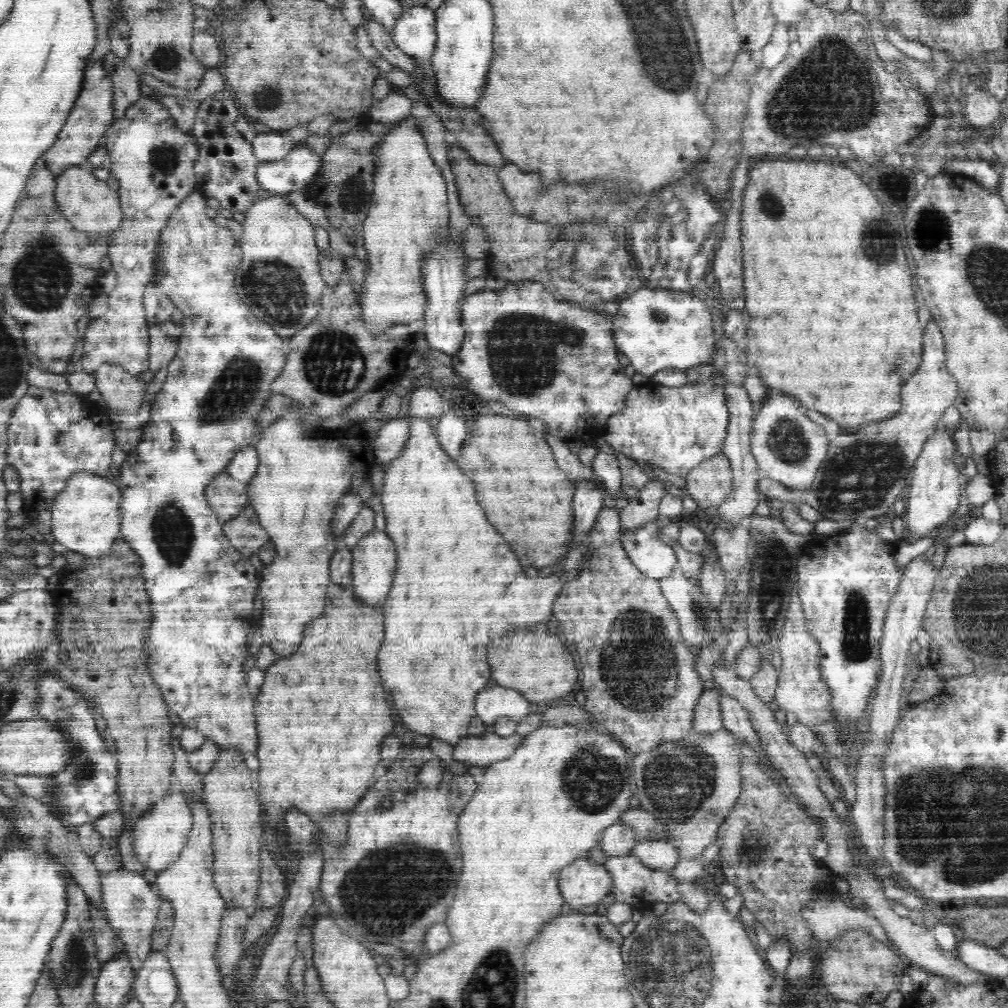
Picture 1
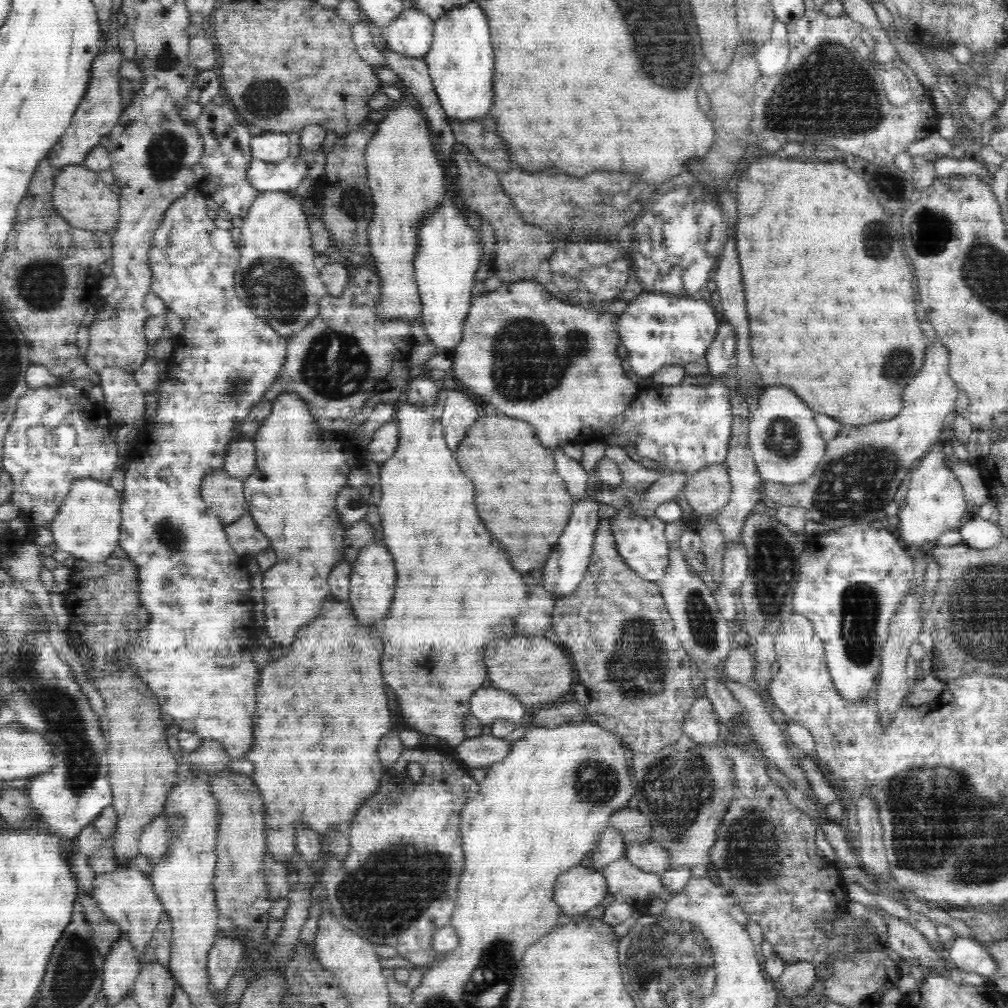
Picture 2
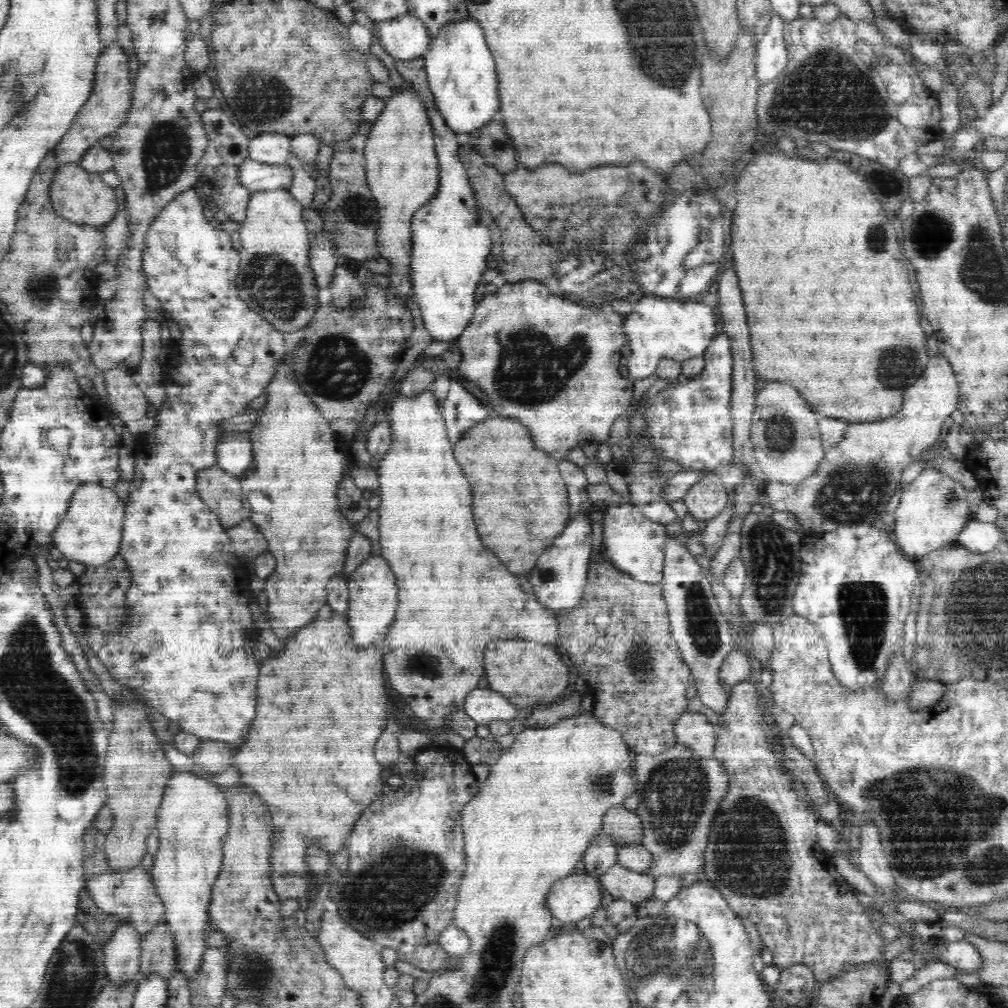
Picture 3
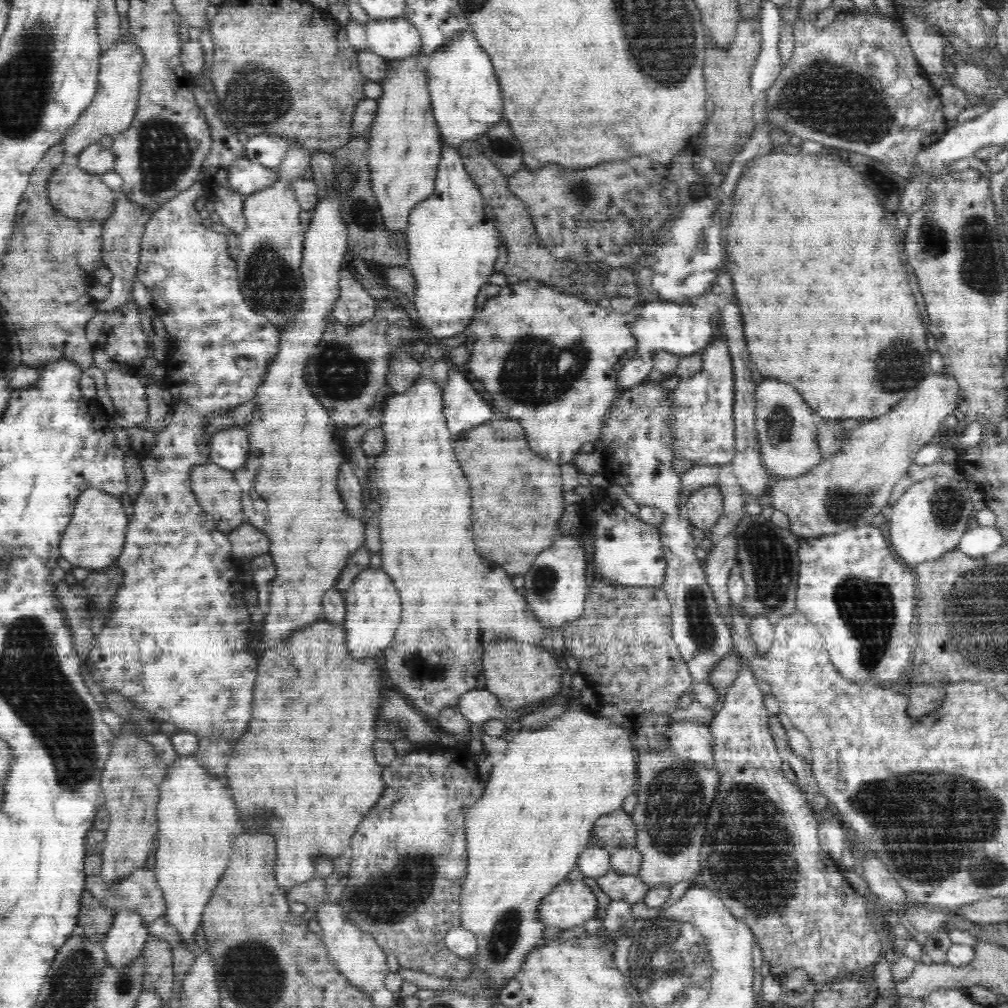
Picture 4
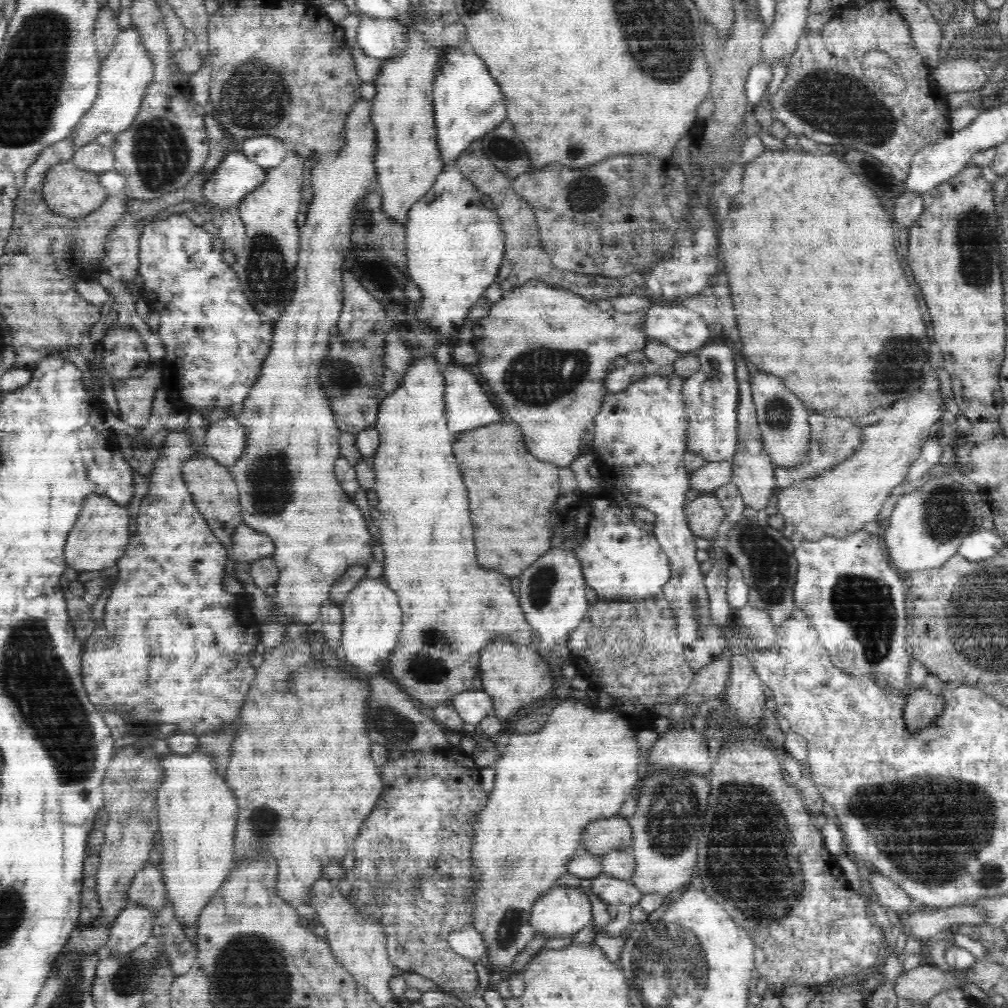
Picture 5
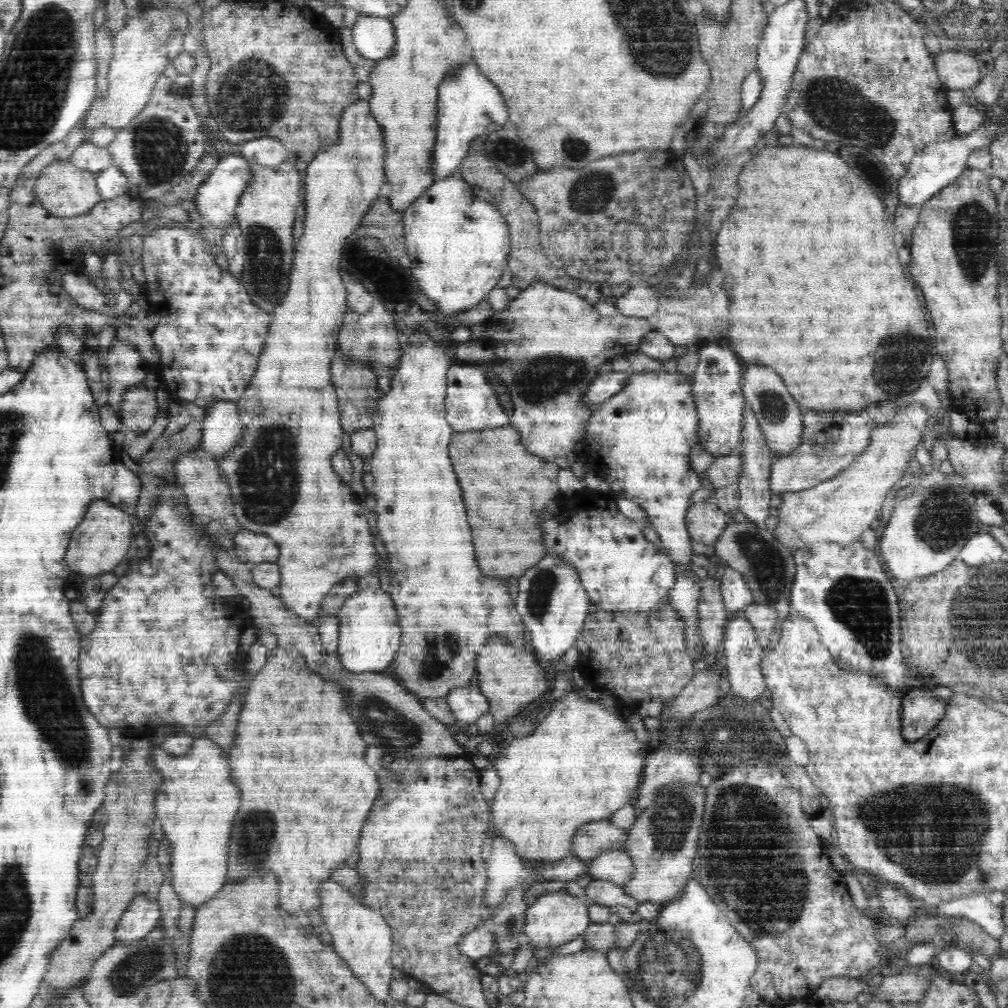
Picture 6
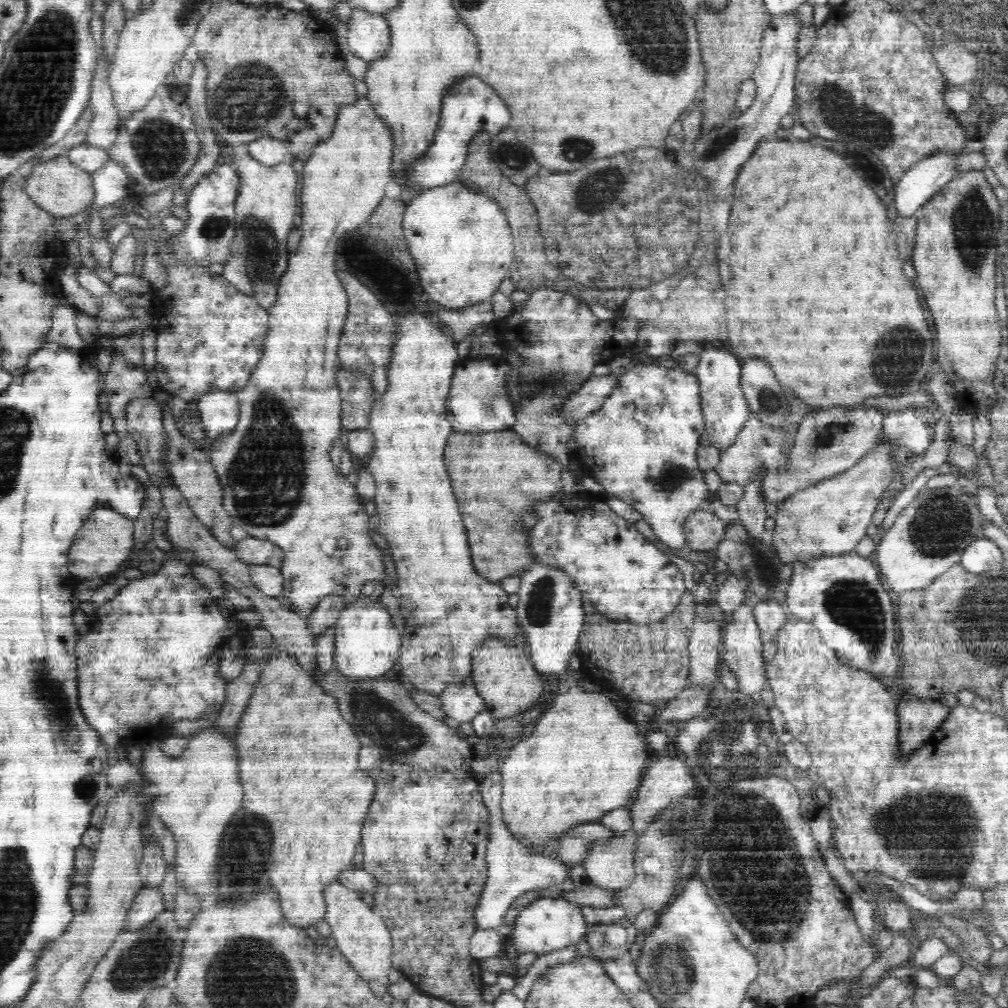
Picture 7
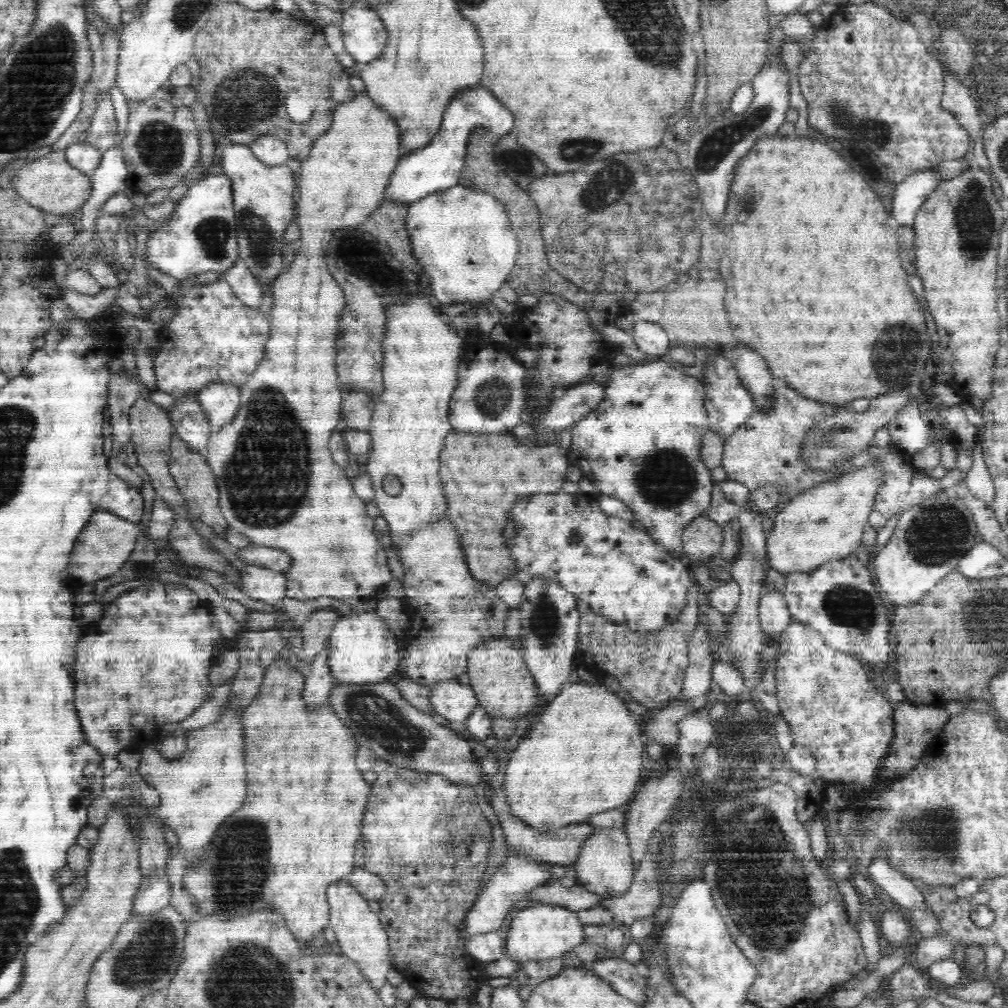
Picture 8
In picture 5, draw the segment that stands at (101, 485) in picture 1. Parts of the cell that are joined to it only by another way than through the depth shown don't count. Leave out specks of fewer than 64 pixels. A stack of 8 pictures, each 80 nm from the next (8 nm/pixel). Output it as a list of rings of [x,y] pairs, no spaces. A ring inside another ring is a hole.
[[[91,493],[83,502],[78,521],[72,528],[64,546],[65,563],[80,573],[103,571],[114,567],[130,540],[130,518],[127,508],[118,505],[101,493]]]

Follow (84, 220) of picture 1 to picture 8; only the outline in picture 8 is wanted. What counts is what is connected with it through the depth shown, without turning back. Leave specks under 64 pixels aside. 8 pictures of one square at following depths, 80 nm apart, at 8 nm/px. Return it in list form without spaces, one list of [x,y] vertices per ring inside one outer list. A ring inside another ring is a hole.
[[[51,150],[34,161],[28,161],[24,166],[20,166],[20,174],[12,180],[12,185],[26,202],[41,208],[55,218],[68,214],[76,216],[90,198],[93,189],[89,174],[68,163],[64,152]]]

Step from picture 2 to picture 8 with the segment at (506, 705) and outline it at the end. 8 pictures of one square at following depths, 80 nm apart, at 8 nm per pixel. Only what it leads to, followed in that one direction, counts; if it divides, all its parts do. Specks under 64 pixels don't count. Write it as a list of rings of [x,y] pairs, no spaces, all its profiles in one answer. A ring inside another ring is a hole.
[[[445,681],[431,688],[431,704],[435,713],[450,722],[465,722],[479,705],[476,693],[469,684]]]

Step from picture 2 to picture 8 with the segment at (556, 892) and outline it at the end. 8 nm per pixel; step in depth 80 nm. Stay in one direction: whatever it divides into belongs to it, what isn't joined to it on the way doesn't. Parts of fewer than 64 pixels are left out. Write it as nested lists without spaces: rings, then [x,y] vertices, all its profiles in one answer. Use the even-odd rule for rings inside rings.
[[[530,905],[514,914],[510,921],[505,940],[505,954],[524,965],[534,960],[542,962],[564,956],[566,952],[575,950],[585,939],[583,930],[585,925],[579,920],[577,913],[562,905]]]

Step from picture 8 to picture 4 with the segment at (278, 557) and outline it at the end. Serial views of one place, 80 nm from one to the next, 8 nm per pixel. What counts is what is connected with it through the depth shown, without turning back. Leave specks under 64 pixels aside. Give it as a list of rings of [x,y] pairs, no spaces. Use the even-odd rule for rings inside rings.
[[[244,521],[240,527],[228,534],[236,560],[250,562],[255,557],[269,553],[270,540],[266,534]]]

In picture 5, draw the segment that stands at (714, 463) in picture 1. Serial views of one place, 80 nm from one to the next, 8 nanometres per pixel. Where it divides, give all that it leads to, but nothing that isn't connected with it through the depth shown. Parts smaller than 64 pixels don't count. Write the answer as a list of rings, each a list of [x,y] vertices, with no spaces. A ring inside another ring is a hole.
[[[713,492],[700,493],[685,506],[685,516],[694,537],[710,540],[725,520],[721,502]]]

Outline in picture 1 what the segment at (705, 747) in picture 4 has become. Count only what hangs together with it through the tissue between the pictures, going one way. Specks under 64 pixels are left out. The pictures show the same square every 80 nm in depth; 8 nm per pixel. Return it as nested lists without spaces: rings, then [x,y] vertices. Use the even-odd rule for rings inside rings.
[[[719,687],[705,688],[697,702],[694,716],[694,727],[690,732],[713,733],[723,728],[721,700],[724,692]]]

